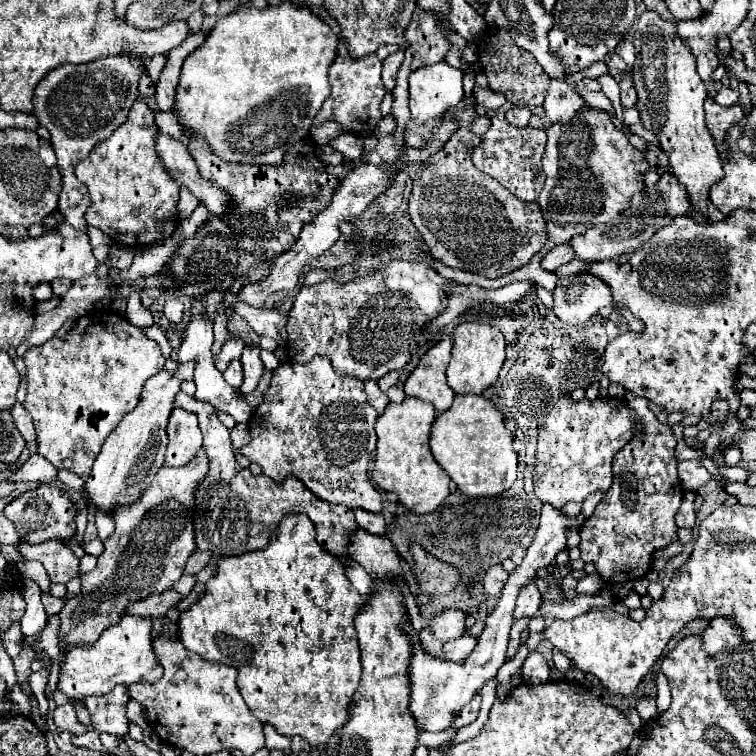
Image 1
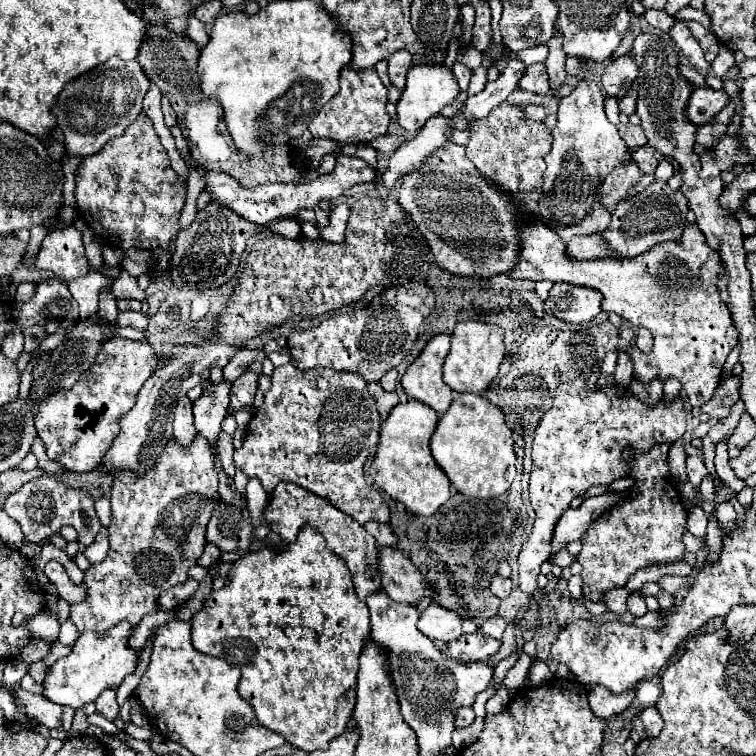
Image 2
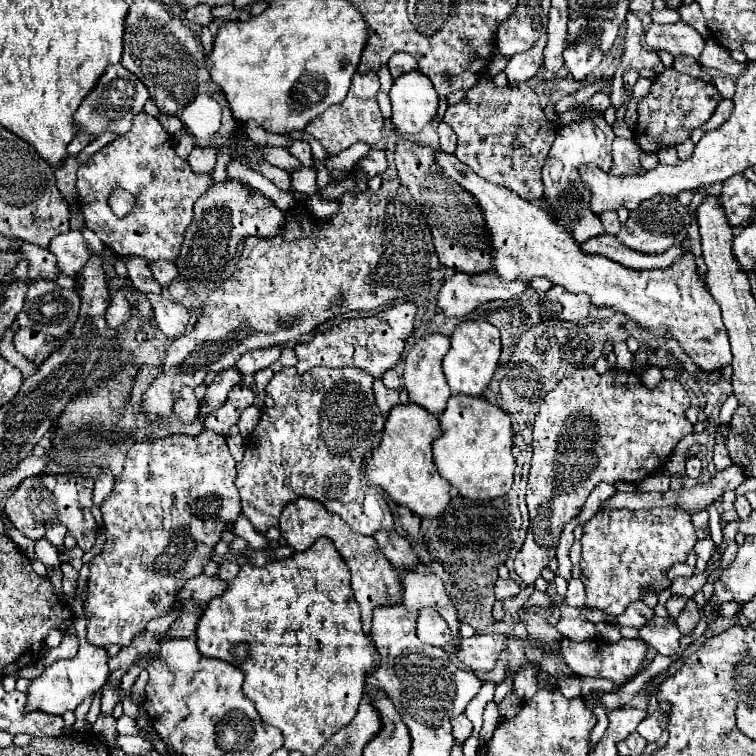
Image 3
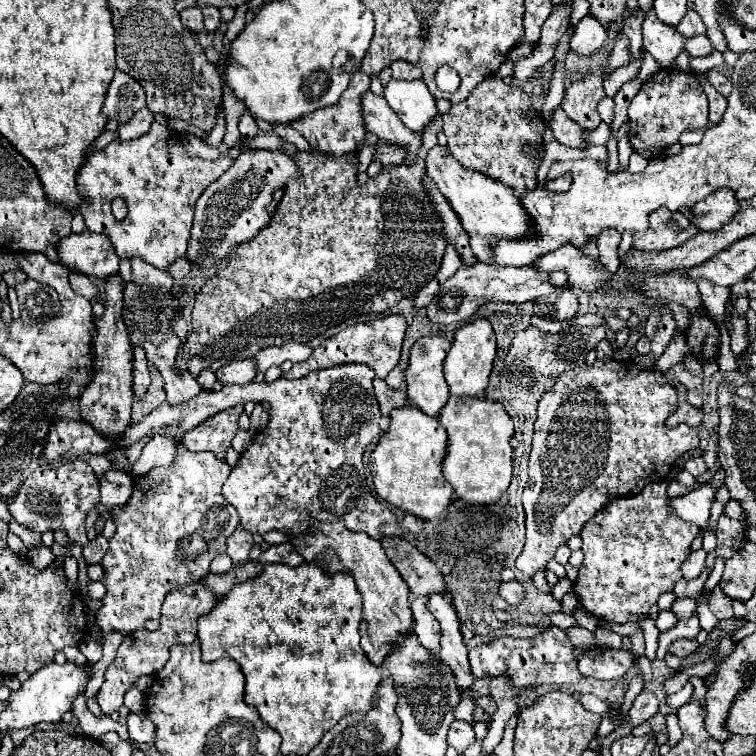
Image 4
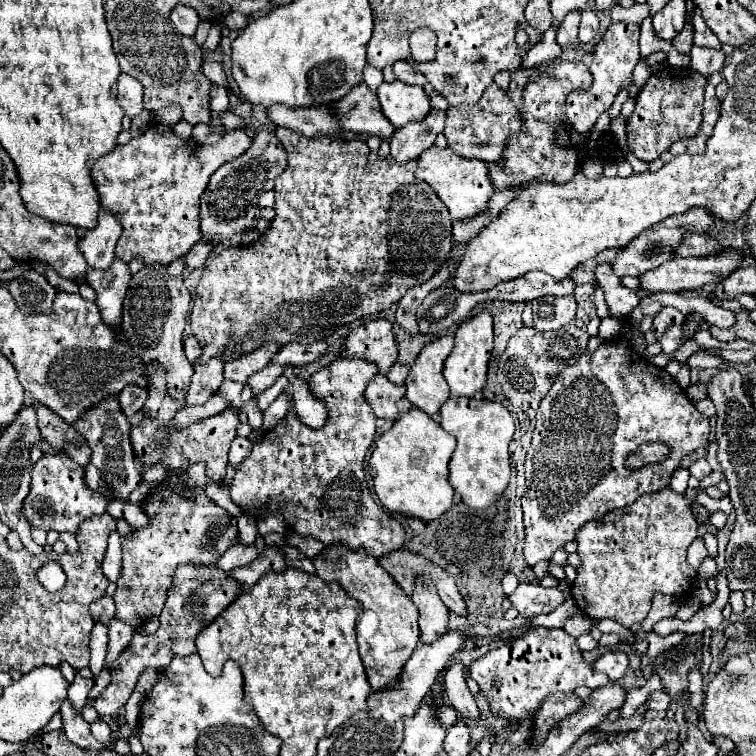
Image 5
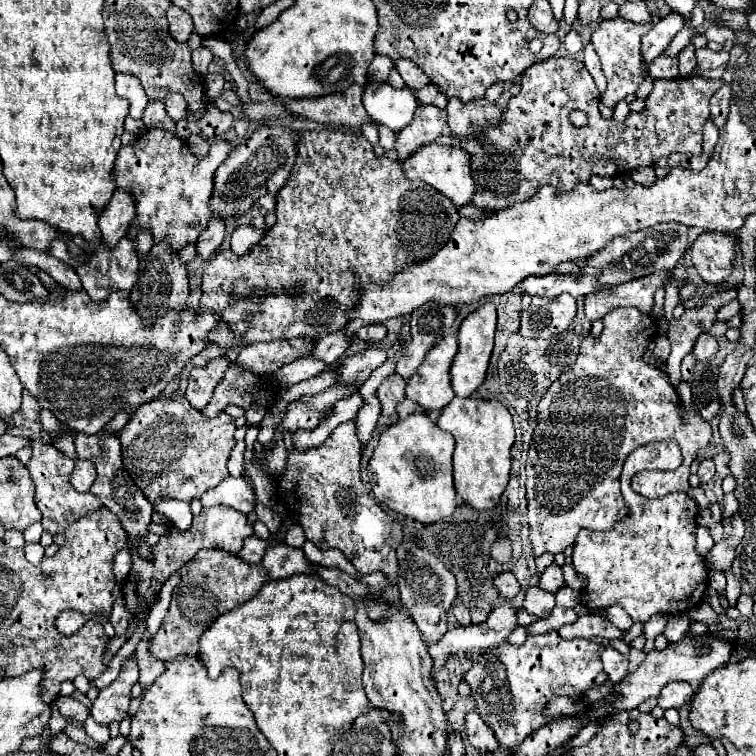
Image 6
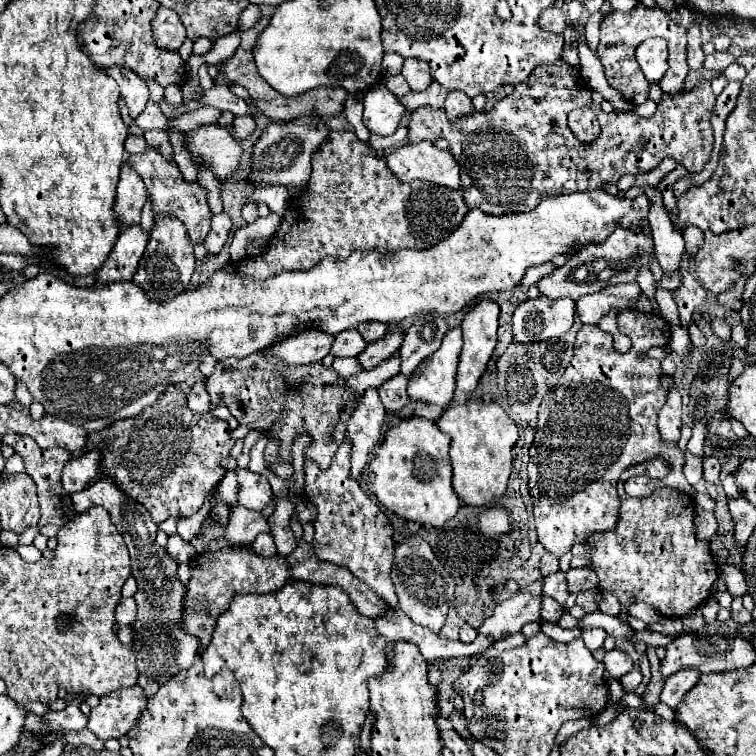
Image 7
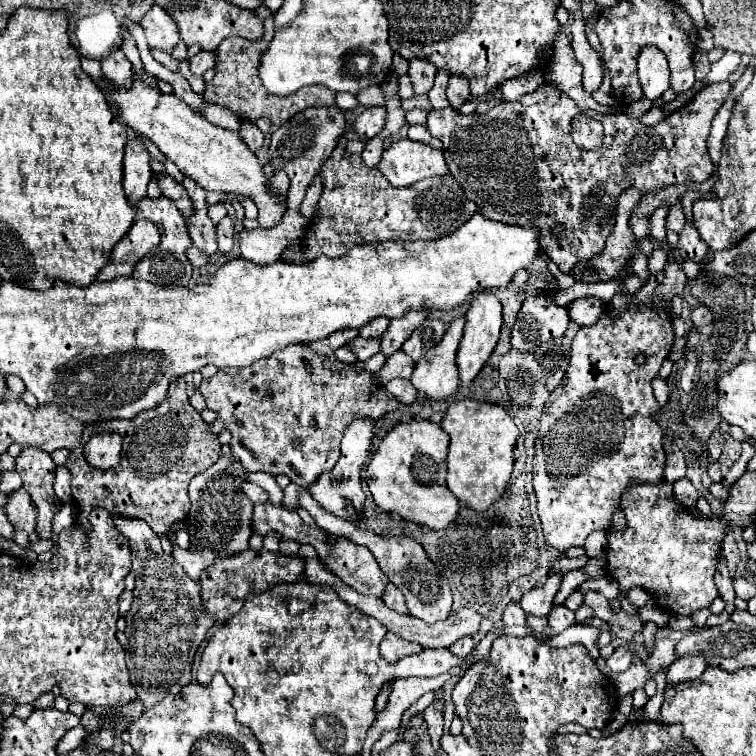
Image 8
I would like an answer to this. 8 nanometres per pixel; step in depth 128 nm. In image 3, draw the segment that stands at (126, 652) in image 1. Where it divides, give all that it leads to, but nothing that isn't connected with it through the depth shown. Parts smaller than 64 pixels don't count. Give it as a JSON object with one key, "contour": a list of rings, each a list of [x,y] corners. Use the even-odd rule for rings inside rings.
{"contour":[[[80,638],[80,650],[78,656],[72,660],[56,660],[50,666],[46,666],[46,670],[30,682],[28,690],[26,690],[26,712],[34,712],[40,710],[44,714],[54,714],[54,716],[62,716],[68,710],[76,710],[76,706],[86,698],[96,694],[104,682],[108,680],[108,654],[104,648],[96,648],[92,644],[88,644],[86,638]]]}

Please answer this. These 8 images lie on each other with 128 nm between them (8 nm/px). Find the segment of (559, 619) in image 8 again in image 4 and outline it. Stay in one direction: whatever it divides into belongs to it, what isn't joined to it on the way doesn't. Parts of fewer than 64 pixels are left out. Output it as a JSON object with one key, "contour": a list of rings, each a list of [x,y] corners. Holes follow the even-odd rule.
{"contour":[[[562,578],[562,580],[558,580],[556,586],[552,586],[552,592],[550,592],[550,594],[552,594],[556,600],[562,600],[562,596],[568,594],[568,592],[572,592],[572,582],[570,582],[568,578]],[[518,580],[502,582],[502,584],[500,584],[500,596],[502,596],[508,604],[516,606],[516,604],[520,604],[522,598],[524,598],[524,586],[522,586]]]}

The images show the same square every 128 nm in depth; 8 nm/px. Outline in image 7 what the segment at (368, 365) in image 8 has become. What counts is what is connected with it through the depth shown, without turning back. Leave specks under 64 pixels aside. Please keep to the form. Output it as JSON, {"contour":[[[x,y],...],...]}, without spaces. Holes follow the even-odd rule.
{"contour":[[[336,358],[336,372],[340,378],[350,378],[362,370],[364,368],[360,368],[360,362],[356,358]]]}

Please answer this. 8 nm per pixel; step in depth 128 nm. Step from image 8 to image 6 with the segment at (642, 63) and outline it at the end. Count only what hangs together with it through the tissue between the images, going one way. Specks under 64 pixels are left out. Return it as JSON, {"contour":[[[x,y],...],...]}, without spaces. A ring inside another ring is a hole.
{"contour":[[[670,12],[666,18],[658,20],[654,28],[642,40],[642,60],[648,68],[672,42],[672,38],[682,30],[684,20],[678,12]]]}

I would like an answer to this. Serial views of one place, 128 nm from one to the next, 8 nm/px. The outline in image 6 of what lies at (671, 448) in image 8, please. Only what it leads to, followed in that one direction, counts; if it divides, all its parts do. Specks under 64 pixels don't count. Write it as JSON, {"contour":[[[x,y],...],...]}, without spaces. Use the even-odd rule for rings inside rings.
{"contour":[[[736,290],[716,292],[706,300],[704,308],[684,310],[682,318],[670,322],[666,334],[670,338],[672,352],[670,352],[670,358],[666,360],[666,374],[668,374],[668,380],[670,380],[670,384],[674,388],[682,382],[682,378],[680,378],[680,362],[682,362],[682,358],[692,352],[694,340],[698,338],[698,334],[710,330],[710,326],[716,320],[716,310],[722,304],[726,304],[726,302],[730,302],[734,298],[736,298]]]}

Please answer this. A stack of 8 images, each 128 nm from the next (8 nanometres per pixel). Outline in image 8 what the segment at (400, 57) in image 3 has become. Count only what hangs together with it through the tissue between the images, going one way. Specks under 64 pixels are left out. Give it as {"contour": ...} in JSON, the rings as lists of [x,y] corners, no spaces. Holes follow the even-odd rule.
{"contour":[[[416,58],[410,60],[408,76],[412,80],[416,94],[426,94],[432,88],[436,74],[438,74],[438,68],[434,64],[430,64],[428,60],[416,60]]]}

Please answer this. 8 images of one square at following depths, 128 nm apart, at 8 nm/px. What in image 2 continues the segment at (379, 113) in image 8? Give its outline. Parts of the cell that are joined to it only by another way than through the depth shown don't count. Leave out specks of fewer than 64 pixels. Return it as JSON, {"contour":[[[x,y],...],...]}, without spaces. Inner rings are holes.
{"contour":[[[430,64],[412,66],[406,76],[406,88],[396,104],[400,126],[408,132],[420,130],[428,118],[436,116],[444,106],[452,104],[458,92],[460,92],[460,88],[456,84],[456,78],[452,76],[452,70],[448,70],[444,66],[430,66]]]}

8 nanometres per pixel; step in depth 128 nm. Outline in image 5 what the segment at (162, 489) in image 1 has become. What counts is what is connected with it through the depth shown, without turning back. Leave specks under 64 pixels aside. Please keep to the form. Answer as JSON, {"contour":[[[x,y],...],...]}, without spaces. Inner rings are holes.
{"contour":[[[190,464],[186,468],[188,478],[196,482],[194,500],[186,500],[178,494],[172,494],[168,488],[148,496],[144,512],[150,518],[150,526],[134,530],[130,540],[122,540],[124,552],[124,572],[118,578],[118,590],[114,594],[116,618],[138,628],[148,618],[160,616],[162,606],[168,596],[168,588],[174,576],[174,570],[182,562],[194,564],[214,564],[230,546],[238,542],[236,516],[228,514],[224,508],[216,506],[206,492],[206,466]]]}

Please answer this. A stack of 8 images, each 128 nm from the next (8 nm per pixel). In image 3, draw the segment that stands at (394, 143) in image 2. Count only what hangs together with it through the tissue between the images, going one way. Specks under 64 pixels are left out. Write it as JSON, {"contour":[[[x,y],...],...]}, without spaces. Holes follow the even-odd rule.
{"contour":[[[358,142],[358,144],[354,144],[352,148],[346,148],[344,152],[340,152],[336,158],[328,158],[328,160],[326,160],[326,166],[328,166],[330,174],[340,180],[342,176],[352,174],[354,166],[358,164],[358,160],[368,156],[368,150],[370,150],[368,144]],[[300,166],[298,170],[288,172],[290,174],[290,192],[306,194],[308,198],[314,196],[314,184],[316,184],[316,170]]]}

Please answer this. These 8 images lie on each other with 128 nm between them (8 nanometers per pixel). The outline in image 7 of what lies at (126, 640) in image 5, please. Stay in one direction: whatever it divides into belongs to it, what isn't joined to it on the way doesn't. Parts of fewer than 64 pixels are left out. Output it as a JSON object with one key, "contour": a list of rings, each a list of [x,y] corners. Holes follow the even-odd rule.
{"contour":[[[122,598],[116,606],[116,622],[120,624],[120,628],[124,628],[124,626],[130,626],[134,618],[136,618],[134,598]]]}

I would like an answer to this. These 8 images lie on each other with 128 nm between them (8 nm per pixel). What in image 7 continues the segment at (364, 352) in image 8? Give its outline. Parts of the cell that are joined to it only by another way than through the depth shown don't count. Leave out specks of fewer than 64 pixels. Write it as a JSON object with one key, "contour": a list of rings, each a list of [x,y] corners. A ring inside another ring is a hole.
{"contour":[[[348,330],[348,332],[340,332],[334,338],[332,344],[332,356],[360,356],[360,352],[364,352],[366,342],[364,338],[358,334],[358,330]]]}

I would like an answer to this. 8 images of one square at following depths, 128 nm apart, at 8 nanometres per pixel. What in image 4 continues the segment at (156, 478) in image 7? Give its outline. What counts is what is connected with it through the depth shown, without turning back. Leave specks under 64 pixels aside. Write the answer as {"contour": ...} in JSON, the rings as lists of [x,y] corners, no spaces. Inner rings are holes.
{"contour":[[[228,408],[216,416],[210,416],[196,428],[188,430],[184,434],[182,444],[192,452],[210,450],[216,454],[216,458],[226,460],[226,450],[230,448],[230,442],[232,442],[234,434],[238,432],[238,418],[240,418],[240,414],[232,412],[232,408]]]}

